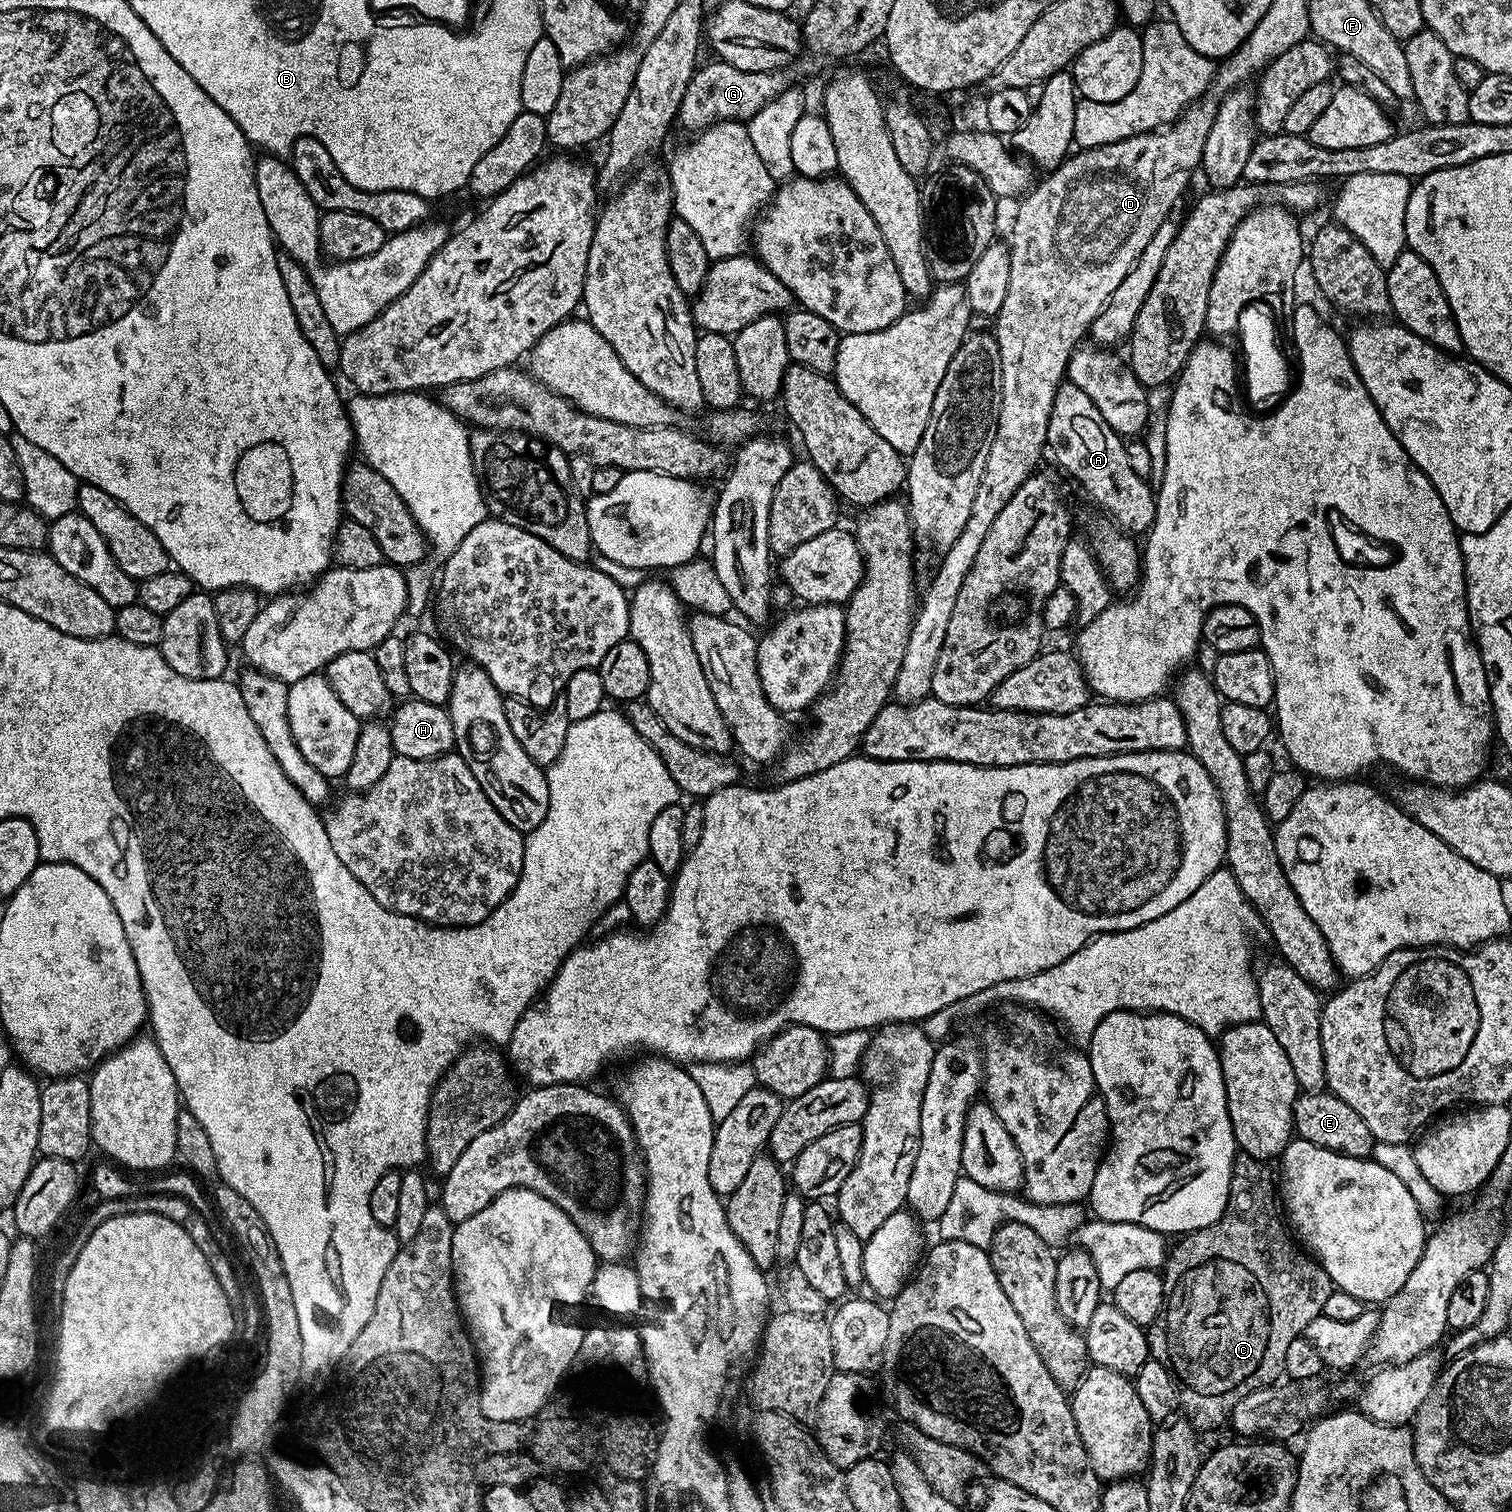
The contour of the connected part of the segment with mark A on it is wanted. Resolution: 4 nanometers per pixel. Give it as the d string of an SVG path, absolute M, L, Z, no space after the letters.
M1070 382L1061 383L1054 394L1046 448L1120 531L1147 533L1156 517L1153 485L1134 474L1125 441L1110 426L1110 422L1102 418L1102 410L1094 406L1094 401Z

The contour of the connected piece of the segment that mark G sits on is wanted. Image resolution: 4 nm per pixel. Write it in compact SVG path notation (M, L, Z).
M721 60L697 70L690 80L690 85L683 95L682 106L679 107L677 121L693 132L701 132L710 124L721 120L735 120L746 122L764 105L776 100L795 81L794 68L787 67L774 71L746 71L738 70Z

